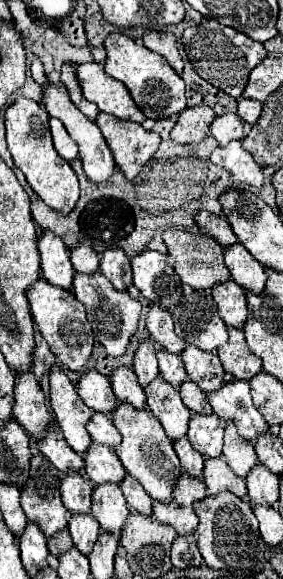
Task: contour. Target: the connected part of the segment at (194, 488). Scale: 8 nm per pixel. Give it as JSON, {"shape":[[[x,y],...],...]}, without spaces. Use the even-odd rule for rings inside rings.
{"shape":[[[185,473],[181,475],[181,481],[177,483],[173,491],[173,505],[161,505],[153,503],[153,513],[157,521],[171,525],[177,535],[189,535],[197,529],[199,519],[193,511],[193,503],[203,501],[207,497],[205,493],[205,483],[193,477],[187,477]]]}

